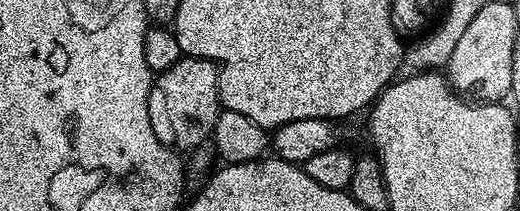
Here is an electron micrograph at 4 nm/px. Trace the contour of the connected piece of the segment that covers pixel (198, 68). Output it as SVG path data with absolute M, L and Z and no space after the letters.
M182 56L157 78L161 86L165 86L165 98L169 98L169 114L173 114L173 126L177 126L177 138L185 142L185 152L196 151L213 137L215 120L223 109L217 87L217 67L217 63L209 58Z

